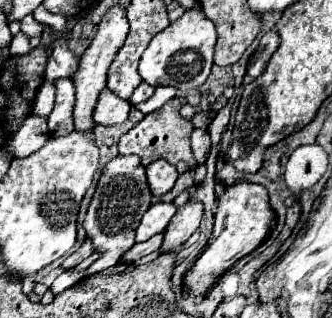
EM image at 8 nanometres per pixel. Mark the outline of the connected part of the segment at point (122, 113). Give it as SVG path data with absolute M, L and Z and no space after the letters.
M104 88L100 92L98 106L94 110L94 122L96 124L104 124L104 126L122 124L128 118L130 108L132 106L130 106L128 100L122 100L122 98L114 96L114 92L110 92L108 88Z

